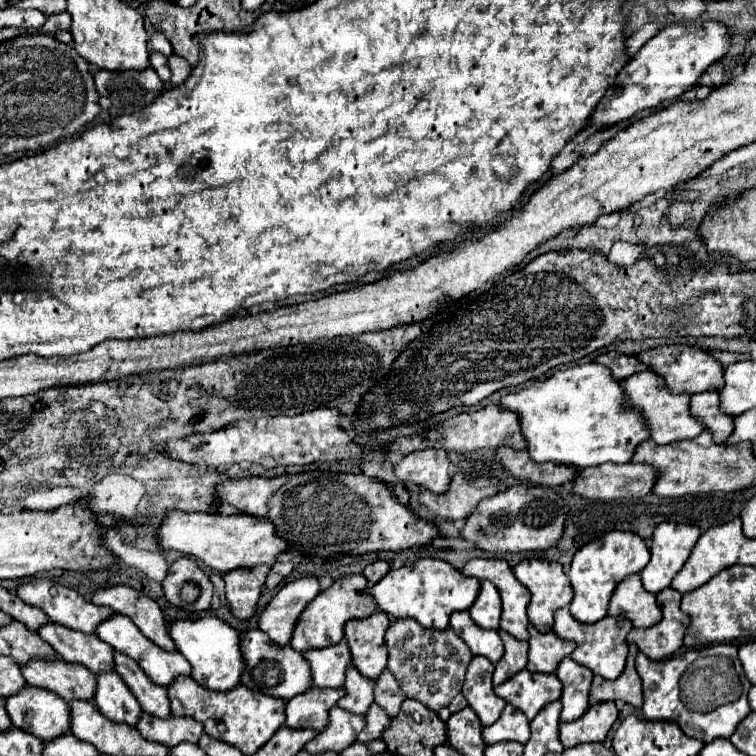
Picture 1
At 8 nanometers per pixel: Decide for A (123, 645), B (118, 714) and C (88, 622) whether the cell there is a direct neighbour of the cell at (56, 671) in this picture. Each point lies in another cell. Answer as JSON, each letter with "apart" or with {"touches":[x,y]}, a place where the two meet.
{"A":"apart","B":{"touches":[96,687]},"C":"apart"}

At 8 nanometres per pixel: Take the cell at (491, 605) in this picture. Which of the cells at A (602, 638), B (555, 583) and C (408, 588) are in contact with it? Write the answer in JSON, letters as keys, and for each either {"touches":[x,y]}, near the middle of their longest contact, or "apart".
{"A":"apart","B":"apart","C":{"touches":[476,596]}}

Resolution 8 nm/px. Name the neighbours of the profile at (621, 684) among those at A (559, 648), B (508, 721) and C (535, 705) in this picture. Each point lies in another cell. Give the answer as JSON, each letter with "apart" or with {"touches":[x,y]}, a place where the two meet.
{"A":"apart","B":"apart","C":"apart"}

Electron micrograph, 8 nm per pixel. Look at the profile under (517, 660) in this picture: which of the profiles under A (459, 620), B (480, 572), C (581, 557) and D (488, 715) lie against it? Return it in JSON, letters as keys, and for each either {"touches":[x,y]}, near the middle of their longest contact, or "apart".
{"A":{"touches":[503,646]},"B":{"touches":[512,635]},"C":"apart","D":{"touches":[491,676]}}

